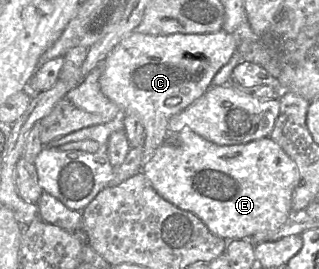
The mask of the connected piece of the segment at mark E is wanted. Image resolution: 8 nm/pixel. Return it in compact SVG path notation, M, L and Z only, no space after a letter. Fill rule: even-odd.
M183 130L175 135L174 142L165 142L157 148L154 154L144 163L142 172L150 181L155 191L166 201L176 207L189 211L196 215L214 235L230 241L233 239L251 238L257 233L272 233L281 228L291 219L292 196L299 181L299 172L296 163L286 154L286 152L269 136L254 141L237 145L217 145L206 140L191 130Z

